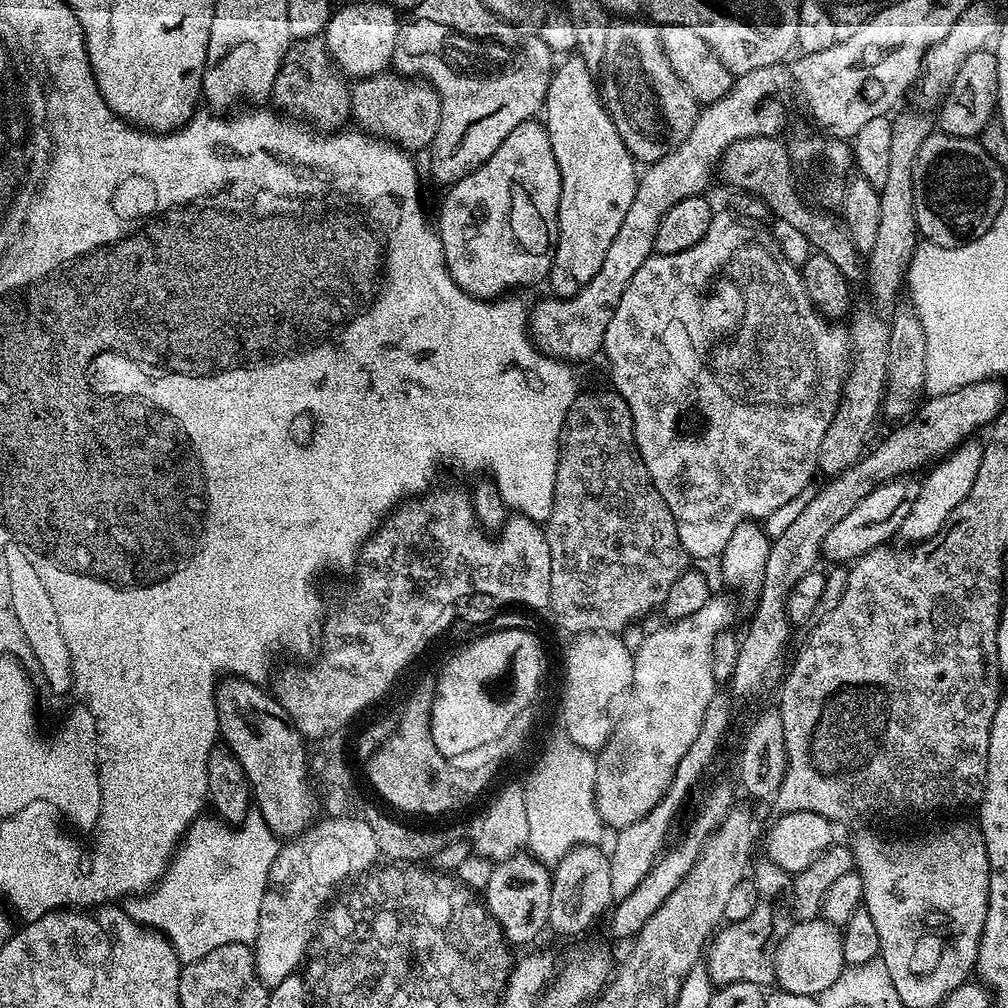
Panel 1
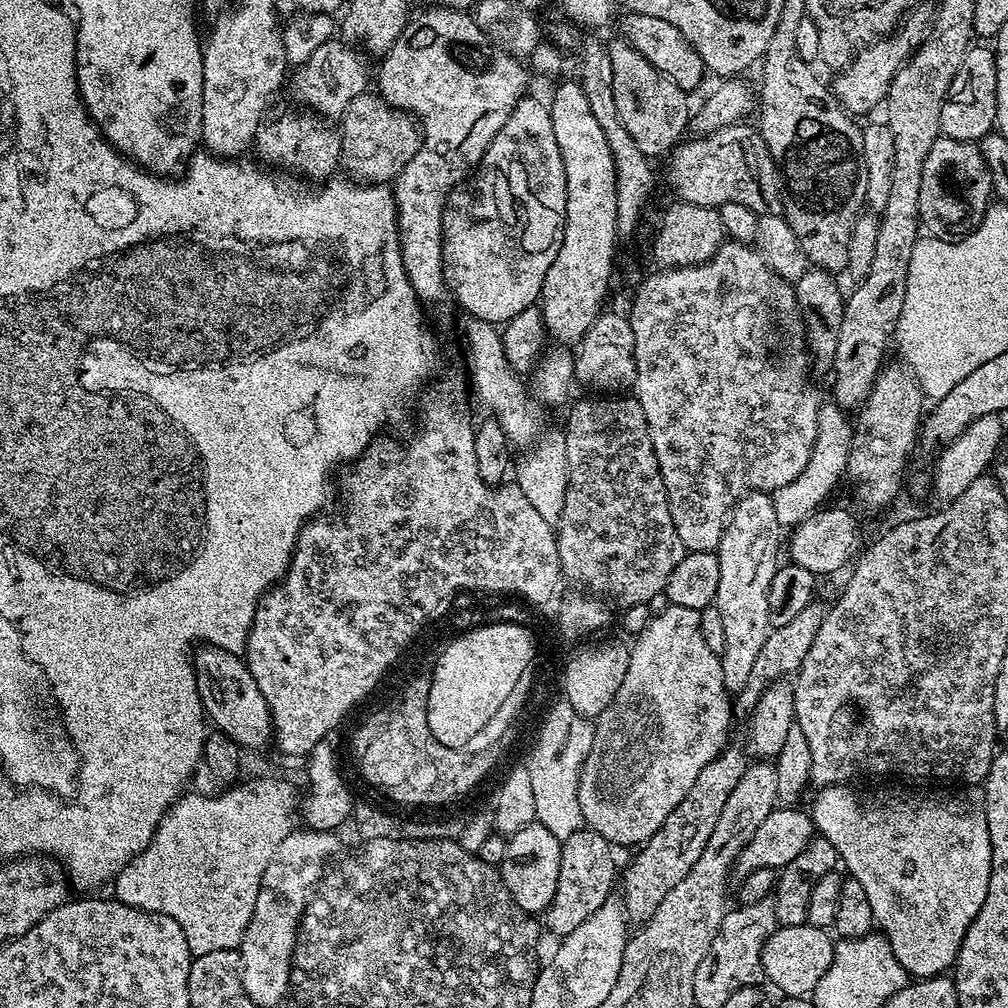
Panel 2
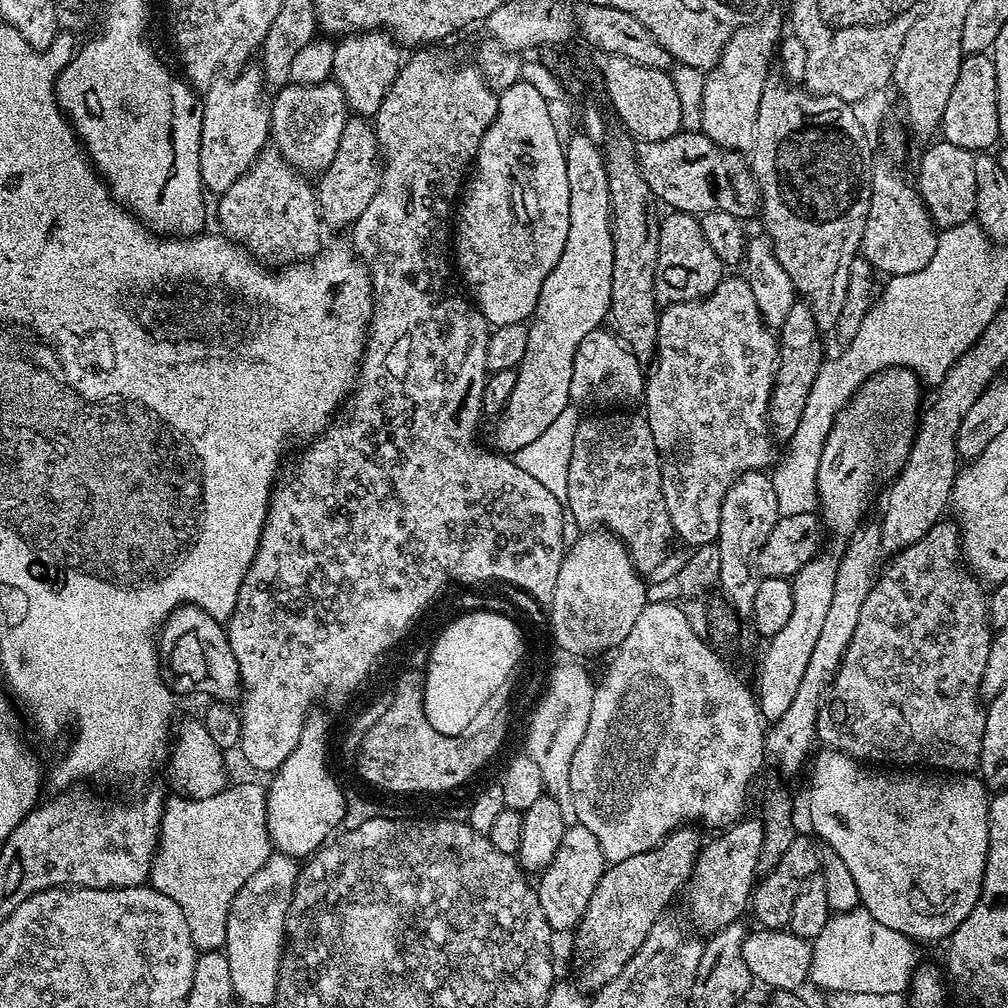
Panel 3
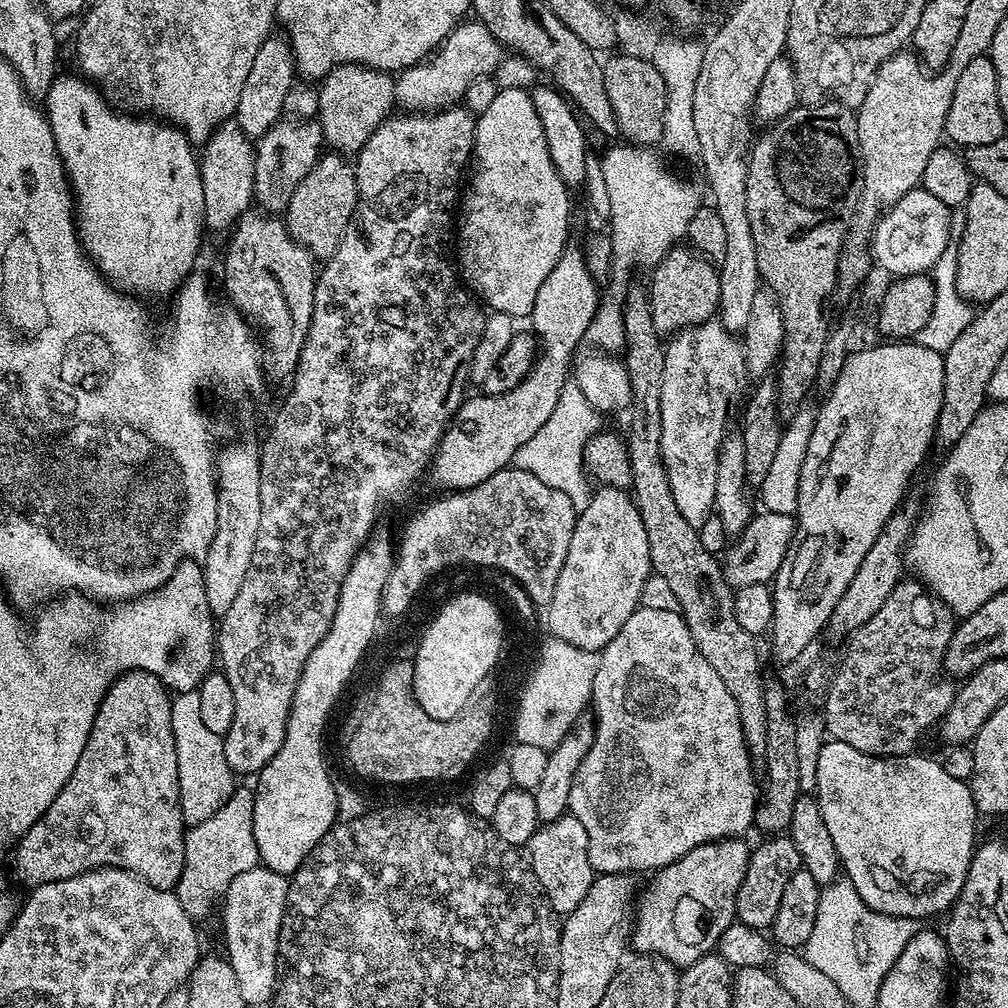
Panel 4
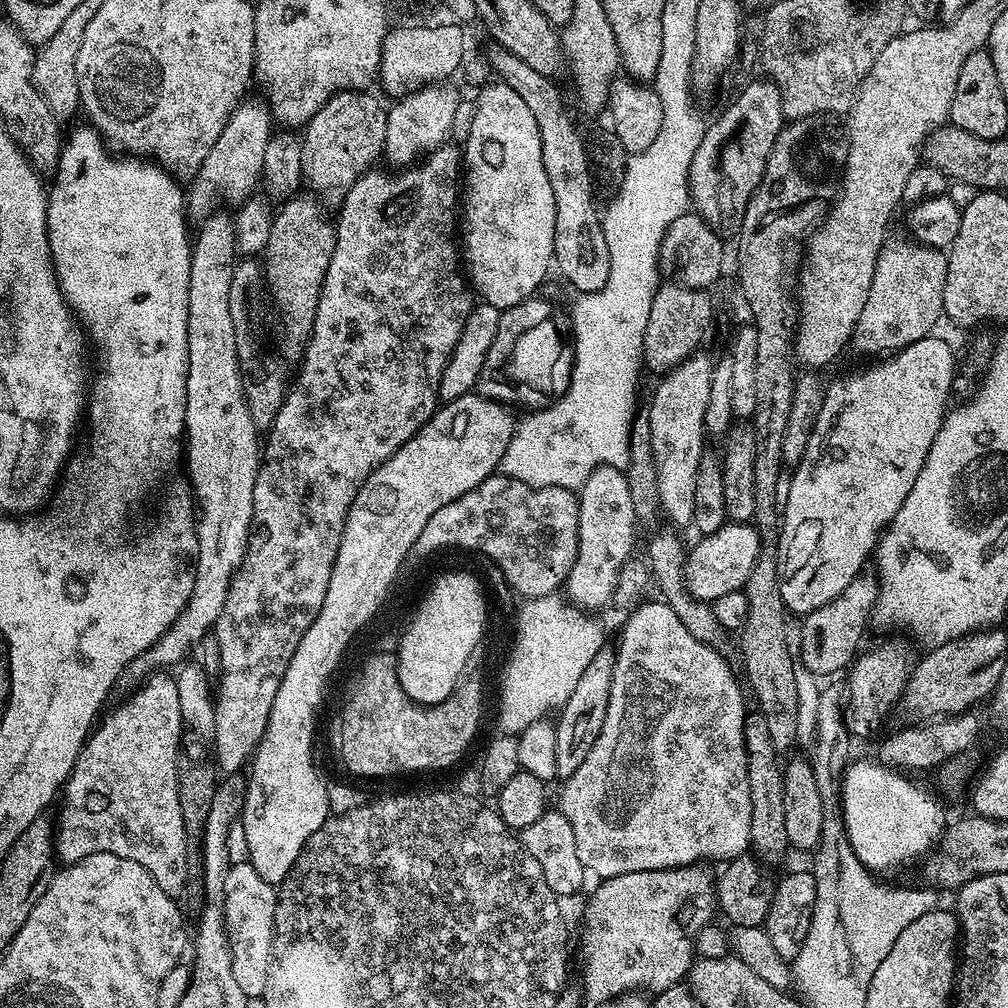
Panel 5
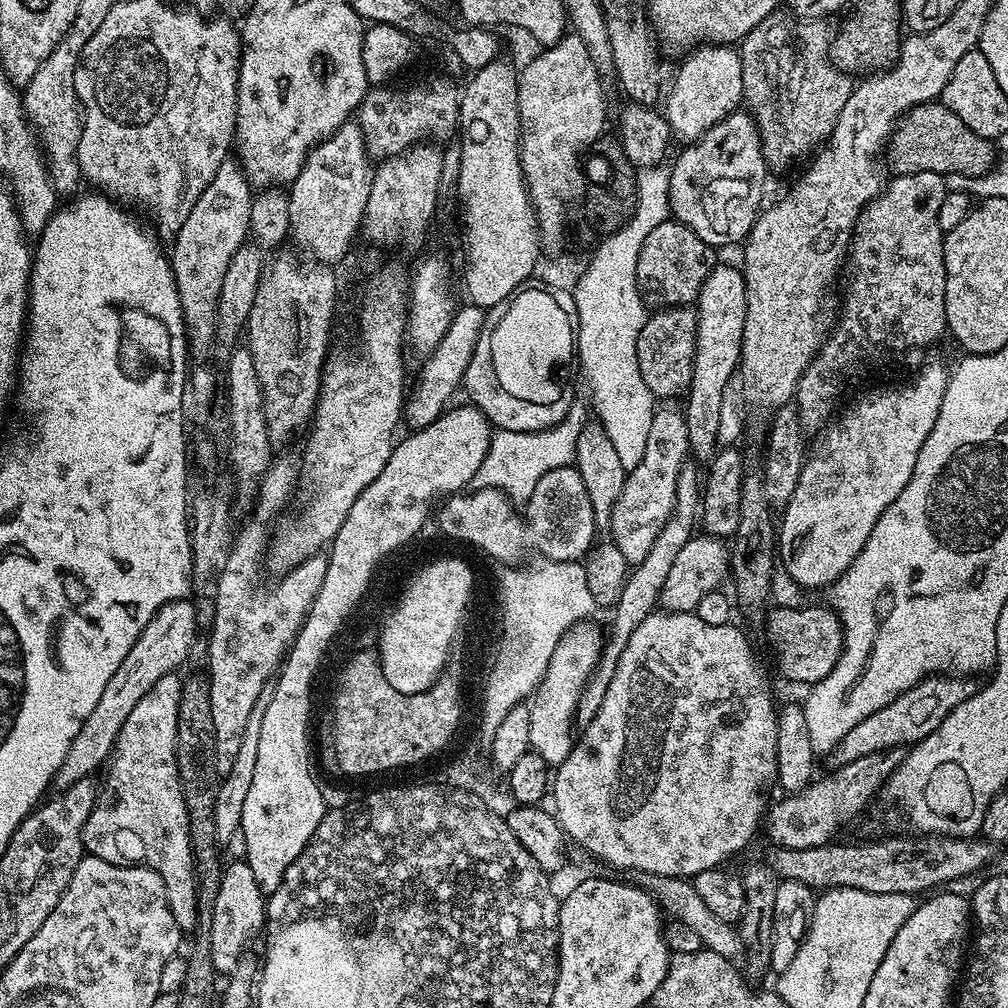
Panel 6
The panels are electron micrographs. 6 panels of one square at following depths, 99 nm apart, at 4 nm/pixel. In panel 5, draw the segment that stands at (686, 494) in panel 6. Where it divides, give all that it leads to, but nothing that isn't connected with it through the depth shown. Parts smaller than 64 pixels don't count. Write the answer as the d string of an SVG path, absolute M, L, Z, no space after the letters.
M605 646L590 658L590 666L582 670L582 678L578 678L578 686L570 693L570 698L558 710L554 723L556 726L554 766L556 775L567 778L582 766L586 754L598 742L598 734L602 734L602 722L606 722L606 706L610 706L610 682L614 682L615 651Z

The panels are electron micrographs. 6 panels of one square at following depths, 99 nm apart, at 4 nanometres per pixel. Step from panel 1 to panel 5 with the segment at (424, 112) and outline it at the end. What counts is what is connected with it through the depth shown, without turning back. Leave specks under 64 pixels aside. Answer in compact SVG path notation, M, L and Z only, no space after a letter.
M312 194L302 195L293 195L279 205L272 217L270 242L266 242L262 253L262 272L266 277L266 288L268 284L272 291L272 300L280 311L284 352L293 358L303 353L308 335L312 332L322 282L326 278L336 241L336 225L330 216L328 220L321 201Z

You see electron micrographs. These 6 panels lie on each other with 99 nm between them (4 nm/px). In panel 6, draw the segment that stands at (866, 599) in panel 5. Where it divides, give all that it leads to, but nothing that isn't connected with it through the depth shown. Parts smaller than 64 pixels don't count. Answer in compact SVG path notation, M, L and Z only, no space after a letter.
M827 606L821 608L776 608L764 620L764 636L768 639L768 648L776 659L776 668L788 680L796 684L811 686L818 683L834 668L844 649L844 627L835 612Z

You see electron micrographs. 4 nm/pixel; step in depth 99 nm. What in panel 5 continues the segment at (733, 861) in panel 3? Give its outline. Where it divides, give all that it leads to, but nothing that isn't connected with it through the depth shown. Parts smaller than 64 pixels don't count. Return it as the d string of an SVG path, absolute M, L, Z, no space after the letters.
M703 863L666 870L638 870L601 879L584 908L586 946L582 956L583 999L598 1006L624 992L647 990L652 994L675 988L694 963L694 937L699 928L713 923L717 915L716 876Z

